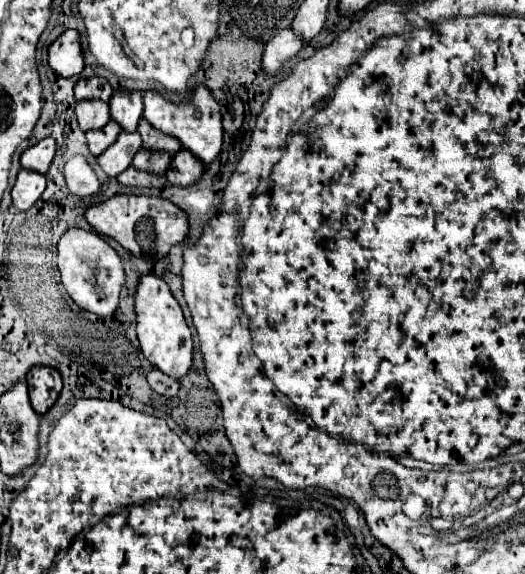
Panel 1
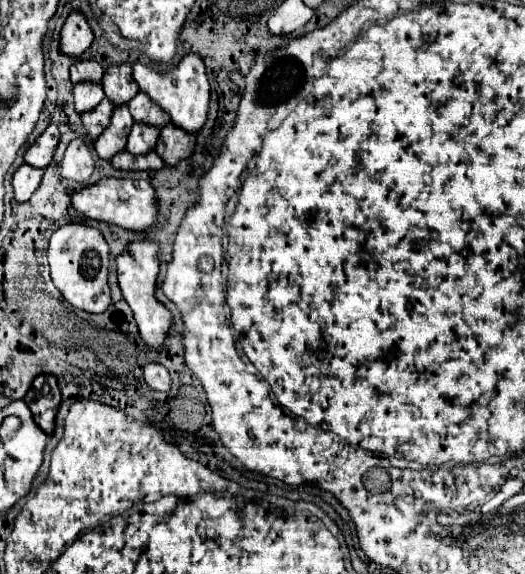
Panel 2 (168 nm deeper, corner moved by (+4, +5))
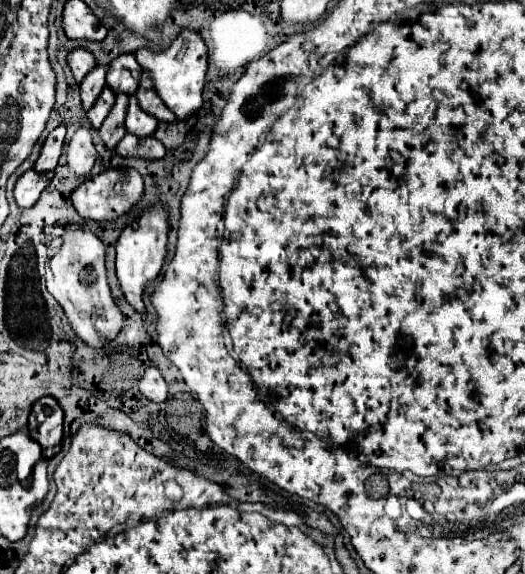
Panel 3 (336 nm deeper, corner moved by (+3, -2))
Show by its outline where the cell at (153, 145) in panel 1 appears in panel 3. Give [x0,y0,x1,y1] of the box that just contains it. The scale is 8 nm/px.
[137,73,175,123]

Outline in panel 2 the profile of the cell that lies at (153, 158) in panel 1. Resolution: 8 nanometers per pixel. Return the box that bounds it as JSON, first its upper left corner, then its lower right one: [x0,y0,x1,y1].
[126,124,158,156]

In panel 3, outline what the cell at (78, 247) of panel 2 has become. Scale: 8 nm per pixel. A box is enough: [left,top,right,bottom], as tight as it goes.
[47,231,123,347]

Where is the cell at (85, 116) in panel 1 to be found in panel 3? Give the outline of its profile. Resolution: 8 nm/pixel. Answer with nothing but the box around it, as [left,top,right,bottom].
[79,65,105,111]

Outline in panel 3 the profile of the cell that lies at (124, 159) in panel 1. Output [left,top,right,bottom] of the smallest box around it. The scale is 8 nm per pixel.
[99,95,129,151]

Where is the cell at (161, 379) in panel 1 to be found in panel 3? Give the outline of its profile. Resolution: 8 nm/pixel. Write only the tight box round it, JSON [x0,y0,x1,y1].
[139,367,167,403]

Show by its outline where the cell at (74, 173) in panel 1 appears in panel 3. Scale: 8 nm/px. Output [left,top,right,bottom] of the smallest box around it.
[67,129,95,175]

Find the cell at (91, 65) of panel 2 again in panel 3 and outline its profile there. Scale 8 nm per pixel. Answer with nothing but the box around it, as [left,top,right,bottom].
[67,49,97,83]

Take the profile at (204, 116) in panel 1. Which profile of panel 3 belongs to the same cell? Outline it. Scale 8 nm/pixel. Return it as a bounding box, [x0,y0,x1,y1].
[135,31,207,121]

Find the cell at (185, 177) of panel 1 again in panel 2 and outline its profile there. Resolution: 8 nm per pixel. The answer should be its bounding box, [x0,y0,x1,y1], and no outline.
[154,122,196,166]

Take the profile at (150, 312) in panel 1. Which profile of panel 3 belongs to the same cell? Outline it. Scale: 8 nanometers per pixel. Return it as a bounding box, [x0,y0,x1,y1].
[117,203,169,313]

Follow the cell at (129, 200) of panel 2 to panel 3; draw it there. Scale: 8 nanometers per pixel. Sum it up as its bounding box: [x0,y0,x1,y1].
[71,169,143,221]

